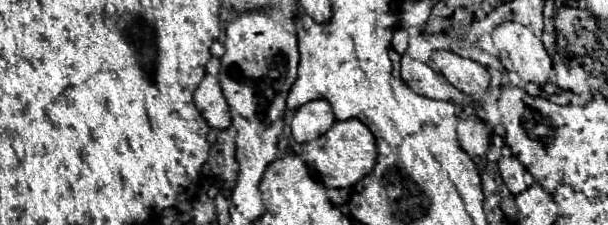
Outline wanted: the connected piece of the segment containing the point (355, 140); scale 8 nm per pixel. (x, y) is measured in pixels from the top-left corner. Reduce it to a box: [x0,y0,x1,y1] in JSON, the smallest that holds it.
[301,119,377,187]

